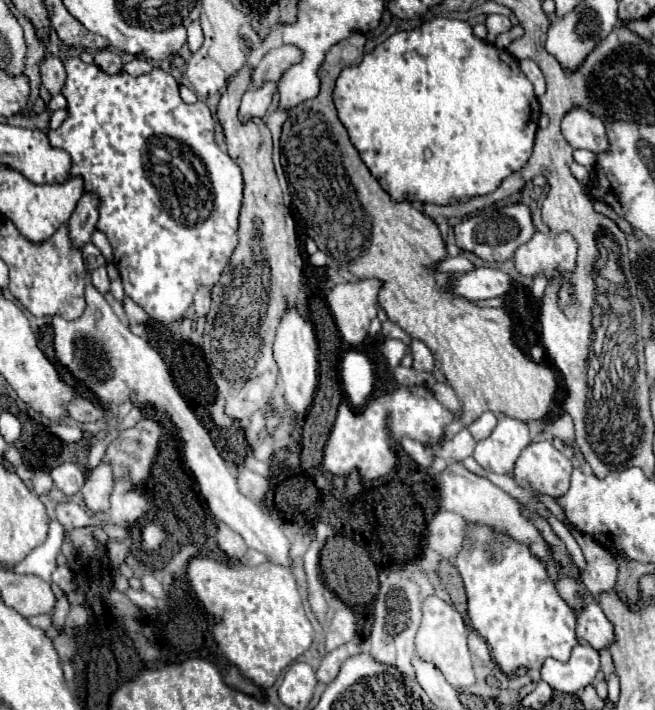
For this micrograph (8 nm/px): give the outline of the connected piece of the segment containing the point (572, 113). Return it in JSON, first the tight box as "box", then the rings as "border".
{"box":[562,108,608,152],"border":[[[570,108],[562,118],[562,134],[572,148],[604,152],[608,148],[606,128],[598,116],[584,108]]]}

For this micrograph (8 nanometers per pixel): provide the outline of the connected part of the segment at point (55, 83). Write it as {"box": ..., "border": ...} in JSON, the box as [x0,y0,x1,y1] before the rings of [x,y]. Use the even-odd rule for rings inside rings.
{"box":[40,54,66,94],"border":[[[46,54],[40,62],[40,78],[42,78],[42,86],[50,94],[58,94],[66,82],[66,72],[64,72],[62,60],[52,54]]]}

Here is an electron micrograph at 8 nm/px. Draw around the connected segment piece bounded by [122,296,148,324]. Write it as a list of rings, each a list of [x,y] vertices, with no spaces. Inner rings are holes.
[[[124,296],[124,310],[126,310],[126,316],[128,316],[128,320],[132,322],[132,324],[142,324],[142,322],[146,322],[148,320],[148,316],[146,316],[146,312],[132,300],[132,298],[128,298],[128,296]]]

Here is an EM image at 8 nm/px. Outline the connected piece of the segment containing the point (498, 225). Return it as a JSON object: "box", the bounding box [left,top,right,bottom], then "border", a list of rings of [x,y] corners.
{"box":[454,202,536,262],"border":[[[522,202],[502,206],[502,208],[496,208],[492,212],[474,214],[474,216],[470,216],[470,218],[466,218],[466,220],[462,220],[454,226],[456,244],[462,250],[472,252],[486,262],[506,262],[506,260],[510,260],[514,256],[516,248],[526,244],[534,234],[536,234],[536,226],[532,222],[530,206],[526,206]]]}

